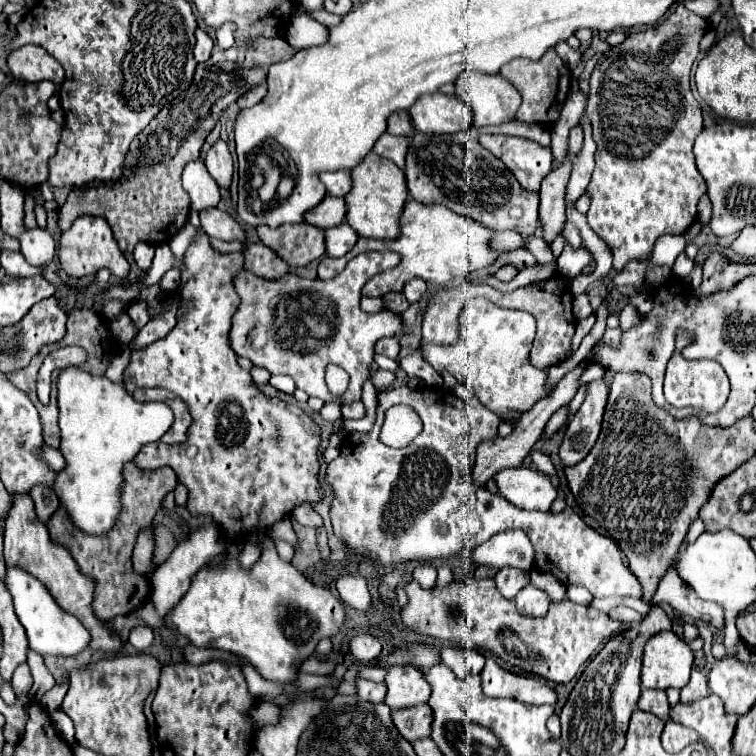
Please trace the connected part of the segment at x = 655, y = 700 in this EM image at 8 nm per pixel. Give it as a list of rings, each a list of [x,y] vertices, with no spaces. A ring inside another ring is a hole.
[[[643,689],[637,707],[641,711],[649,711],[655,713],[661,719],[669,717],[669,703],[667,703],[667,695],[665,691],[657,691],[657,689]]]

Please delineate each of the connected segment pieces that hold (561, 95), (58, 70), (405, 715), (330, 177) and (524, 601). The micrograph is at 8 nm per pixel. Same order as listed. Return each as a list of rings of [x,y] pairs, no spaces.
[[[549,49],[539,61],[513,59],[501,67],[499,75],[503,75],[523,97],[523,103],[513,121],[527,125],[555,125],[559,121],[563,103],[571,91],[571,69],[561,61],[555,49]]]
[[[25,45],[7,57],[9,73],[25,83],[39,83],[39,81],[63,81],[63,67],[55,57],[51,57],[45,49],[37,45]]]
[[[415,705],[409,709],[393,709],[391,717],[393,717],[393,723],[399,729],[399,733],[411,743],[431,735],[433,711],[429,709],[429,705]]]
[[[325,171],[319,175],[319,179],[325,183],[327,193],[333,197],[345,197],[353,187],[349,171]]]
[[[527,585],[525,589],[521,589],[515,597],[515,603],[517,603],[517,609],[527,617],[543,617],[551,605],[547,593],[541,589],[535,589],[533,585]]]

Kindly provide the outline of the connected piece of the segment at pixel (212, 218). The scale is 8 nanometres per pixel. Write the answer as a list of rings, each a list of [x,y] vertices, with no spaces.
[[[205,209],[205,211],[199,213],[199,217],[201,217],[201,229],[209,237],[215,237],[215,239],[221,239],[221,241],[241,241],[241,243],[245,243],[245,239],[247,239],[245,231],[225,211]]]

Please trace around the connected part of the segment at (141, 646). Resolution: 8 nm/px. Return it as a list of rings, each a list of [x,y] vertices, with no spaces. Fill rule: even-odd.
[[[135,627],[133,631],[131,631],[131,635],[129,635],[129,643],[137,649],[137,651],[145,651],[145,649],[149,649],[151,647],[151,643],[153,643],[153,633],[151,633],[151,629],[147,629],[147,627]]]

